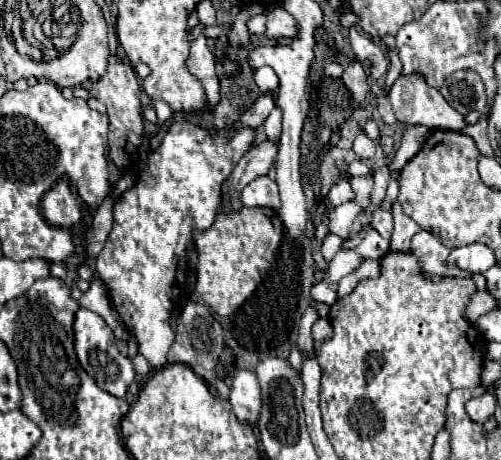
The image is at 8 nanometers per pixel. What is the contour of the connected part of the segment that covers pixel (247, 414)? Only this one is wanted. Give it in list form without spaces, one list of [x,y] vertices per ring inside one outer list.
[[[239,371],[231,385],[231,407],[237,419],[249,427],[257,427],[261,411],[261,387],[251,371]]]

